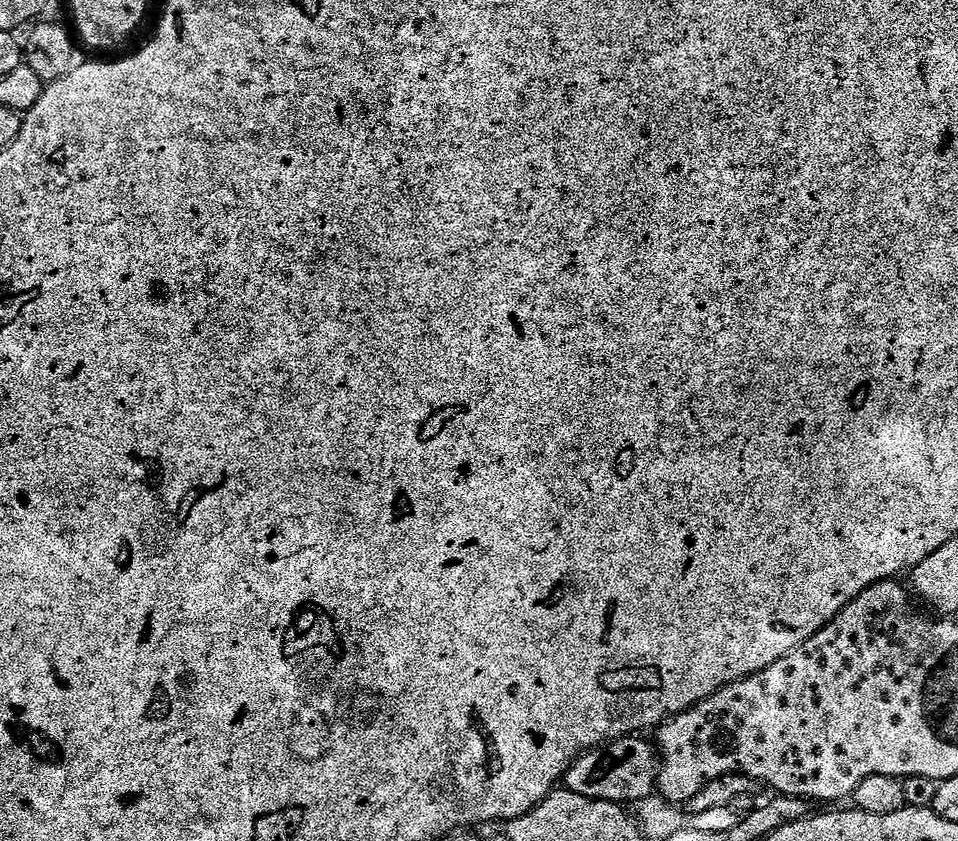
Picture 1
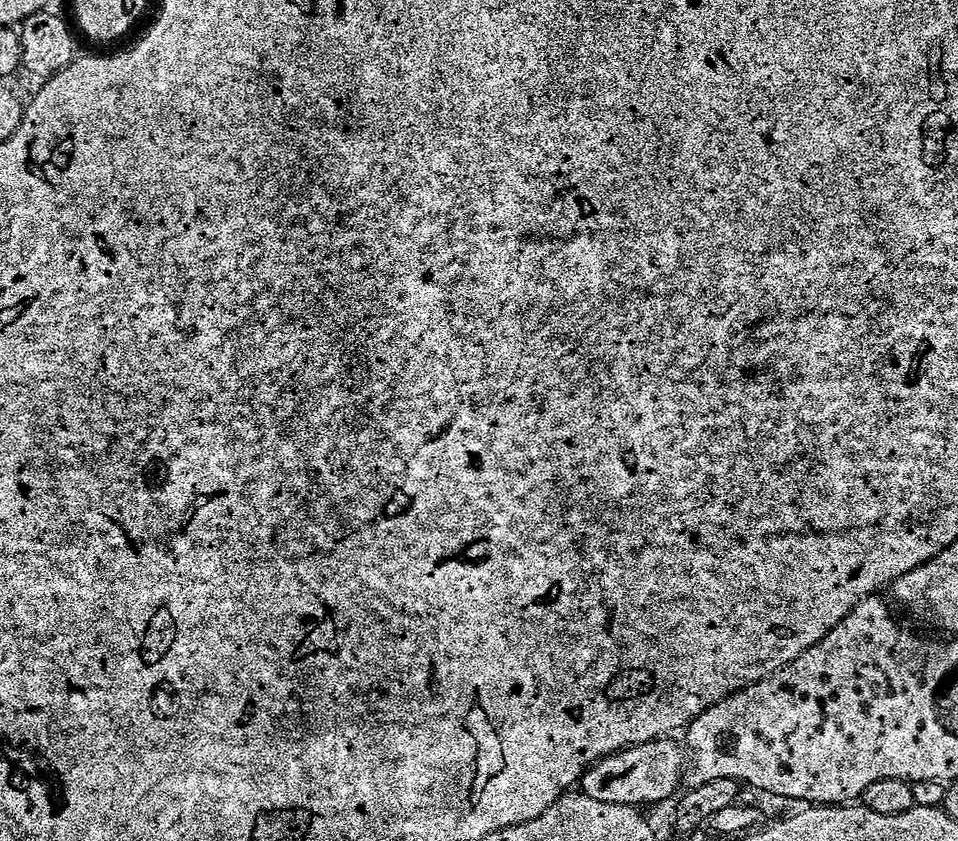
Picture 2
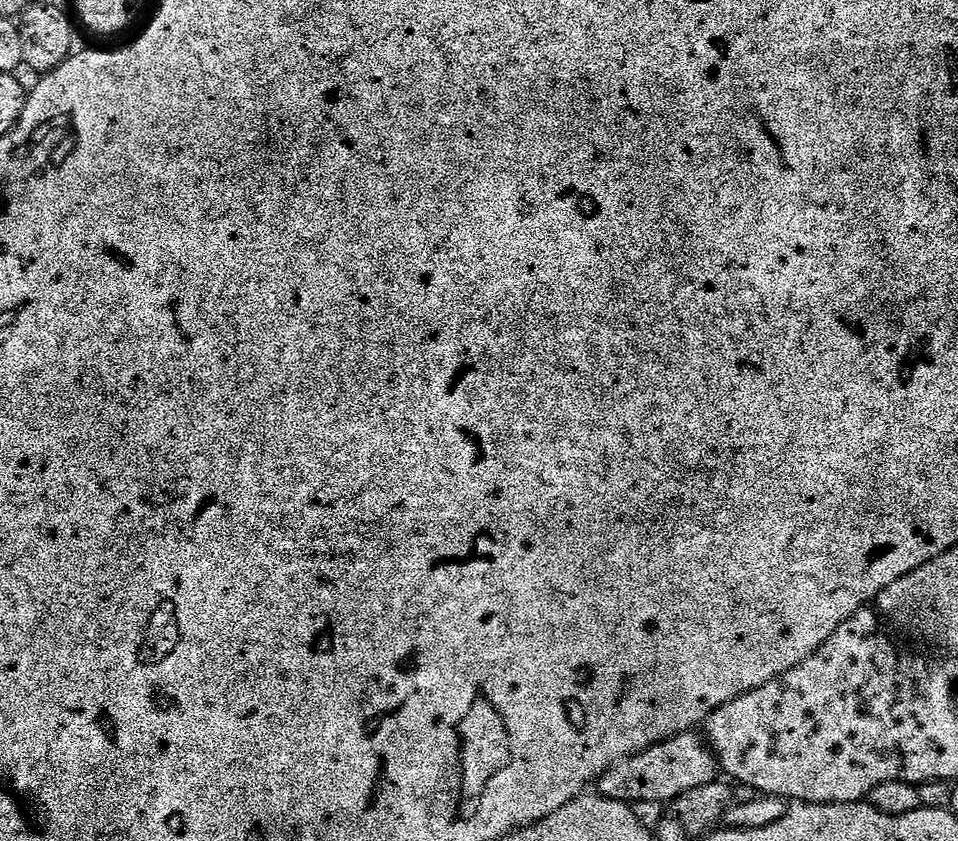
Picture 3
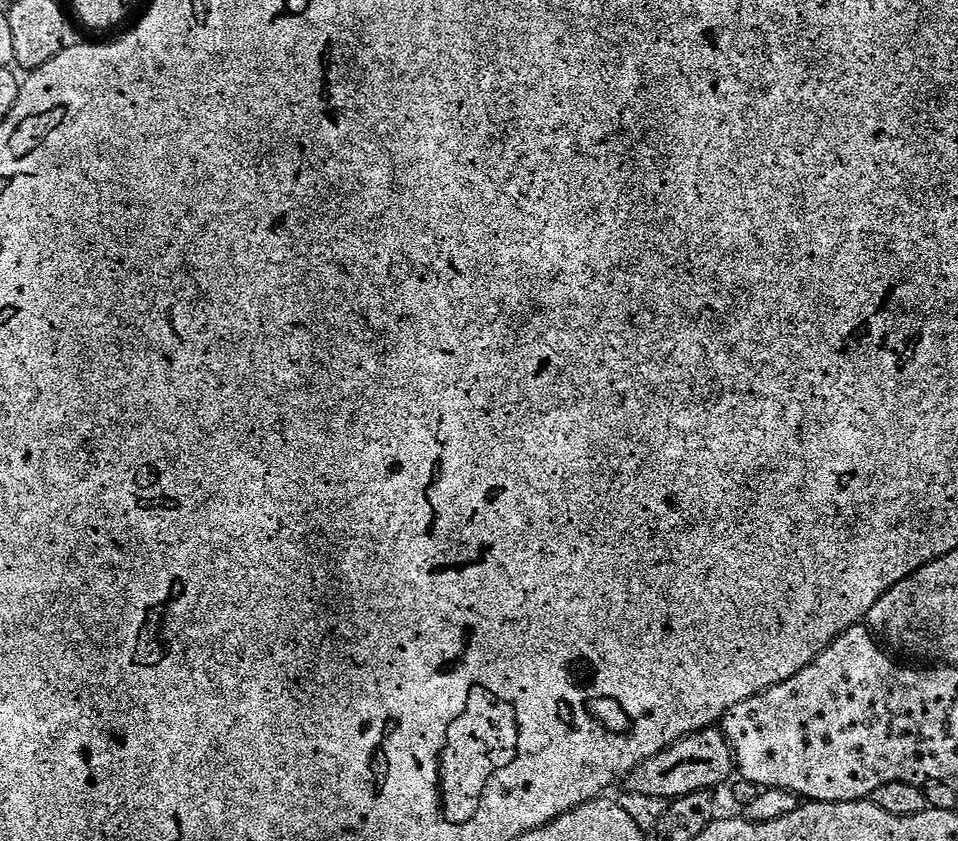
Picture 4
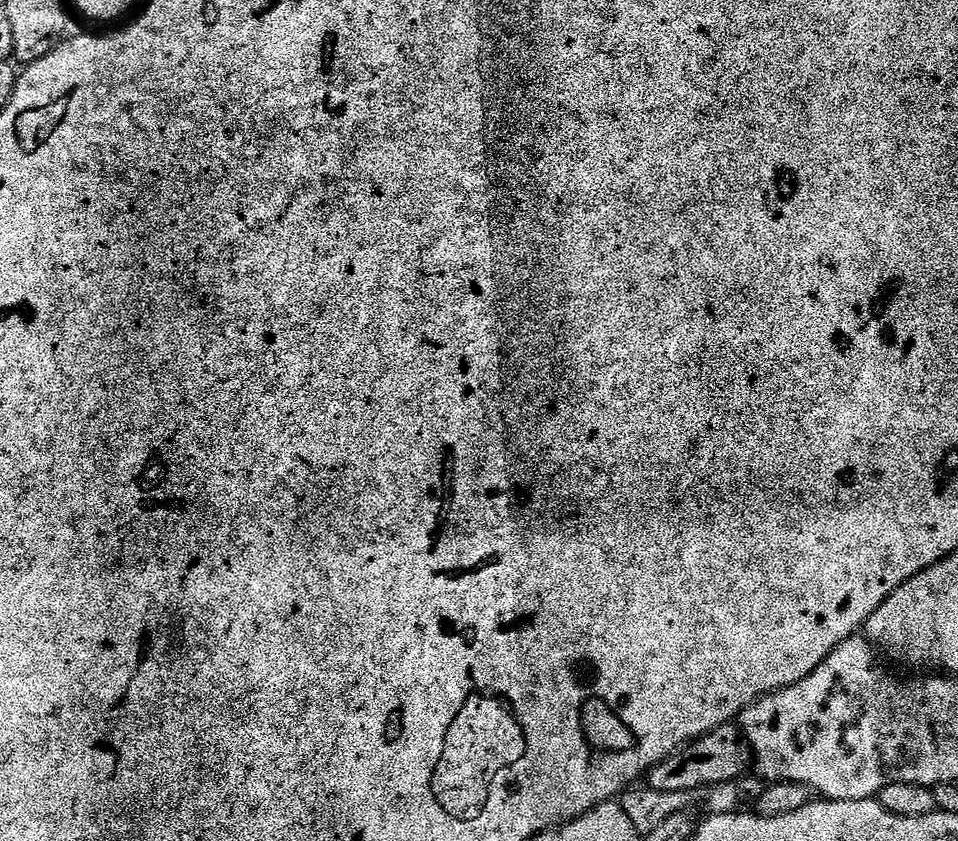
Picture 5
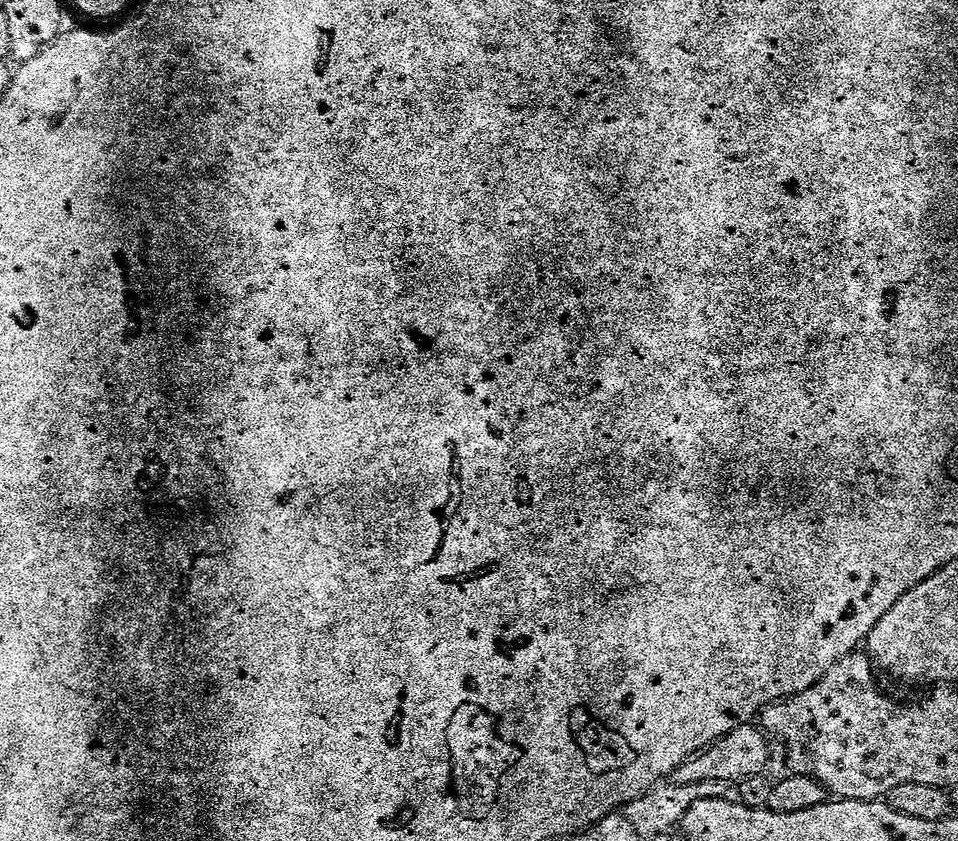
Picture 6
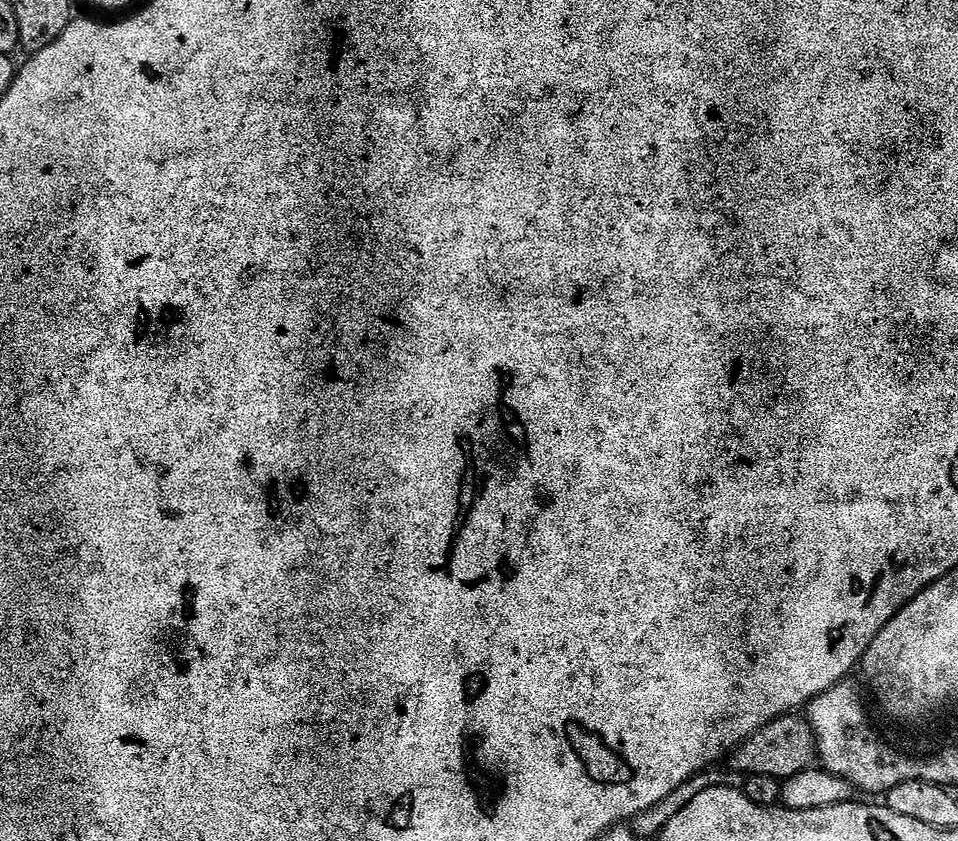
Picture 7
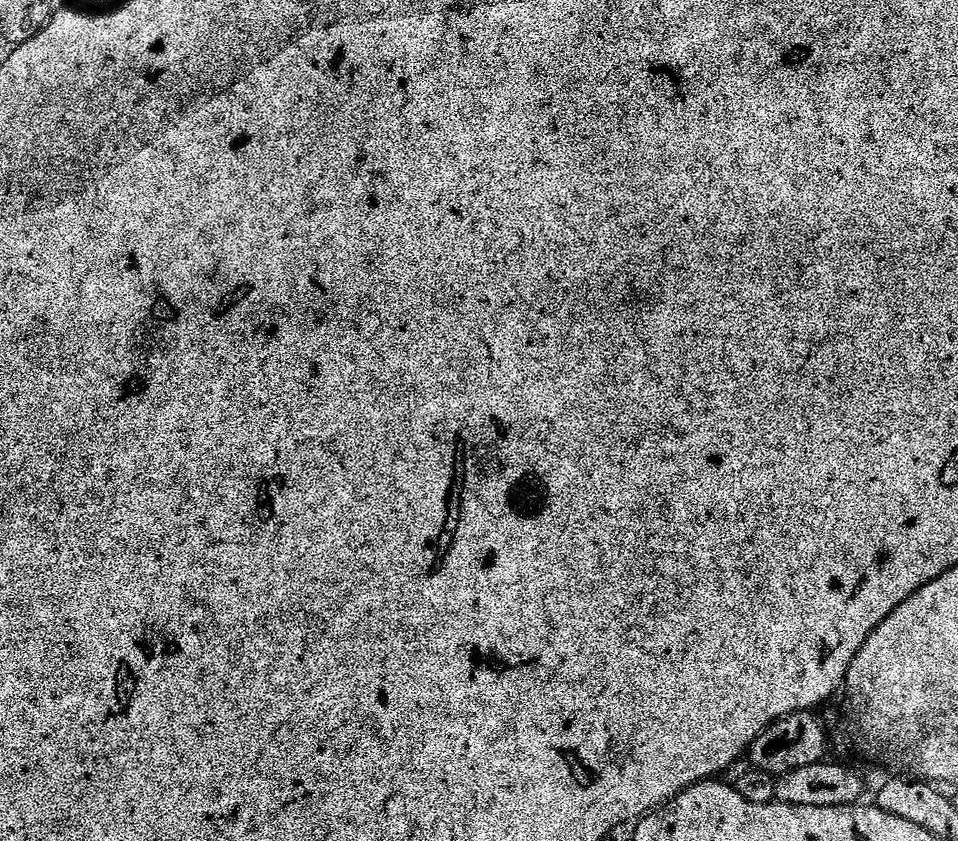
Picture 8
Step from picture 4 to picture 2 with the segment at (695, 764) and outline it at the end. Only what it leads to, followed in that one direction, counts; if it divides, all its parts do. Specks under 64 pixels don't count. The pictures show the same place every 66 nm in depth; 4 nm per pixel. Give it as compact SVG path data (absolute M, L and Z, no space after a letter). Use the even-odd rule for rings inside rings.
M672 738L651 740L645 744L636 744L633 748L623 748L621 752L602 758L581 778L579 791L598 802L610 802L610 806L631 808L640 808L644 804L660 804L672 795L675 797L681 791L684 768L686 772L686 752L674 741Z

